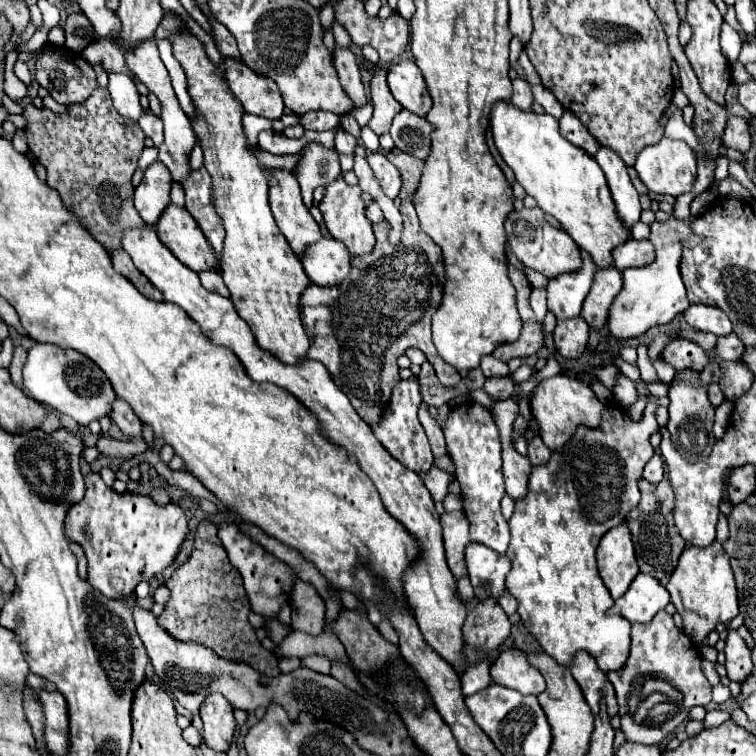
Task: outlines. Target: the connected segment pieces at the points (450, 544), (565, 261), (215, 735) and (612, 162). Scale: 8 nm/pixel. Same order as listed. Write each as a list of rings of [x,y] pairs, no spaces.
[[[446,512],[440,516],[444,528],[444,548],[446,548],[446,562],[454,578],[468,576],[464,564],[464,548],[470,544],[470,530],[468,518],[464,512]]]
[[[538,206],[522,208],[520,212],[514,210],[506,220],[506,232],[508,232],[510,250],[518,256],[518,260],[526,268],[536,270],[536,272],[544,274],[546,278],[556,278],[560,274],[576,272],[582,268],[582,256],[580,256],[580,248],[576,246],[576,242],[566,232],[552,228],[544,220],[544,212]]]
[[[210,694],[200,706],[200,718],[204,722],[206,744],[216,752],[226,752],[234,736],[234,716],[232,706],[220,694]]]
[[[602,146],[596,154],[596,162],[600,164],[600,168],[606,174],[608,186],[612,190],[614,202],[616,202],[616,210],[622,222],[626,222],[628,228],[632,228],[632,224],[636,224],[640,220],[640,200],[638,200],[638,192],[630,182],[630,176],[626,172],[626,164],[622,162],[622,158],[612,150]]]

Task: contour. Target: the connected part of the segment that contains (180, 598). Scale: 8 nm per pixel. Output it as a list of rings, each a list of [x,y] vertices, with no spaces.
[[[202,520],[198,524],[190,558],[186,564],[178,566],[166,582],[170,598],[164,604],[164,612],[158,616],[158,624],[170,636],[176,636],[176,640],[202,644],[214,652],[220,652],[220,656],[228,656],[228,660],[248,662],[264,676],[278,676],[278,658],[274,652],[266,652],[260,646],[256,632],[248,622],[250,604],[242,586],[242,576],[230,564],[216,532],[218,530],[210,520]]]

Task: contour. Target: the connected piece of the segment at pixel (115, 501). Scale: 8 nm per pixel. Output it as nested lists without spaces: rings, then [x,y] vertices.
[[[100,474],[86,476],[84,484],[84,498],[70,506],[64,518],[64,534],[84,548],[92,588],[118,600],[132,594],[140,580],[150,580],[170,566],[188,532],[186,514],[176,504],[160,506],[148,496],[118,494],[102,482]]]

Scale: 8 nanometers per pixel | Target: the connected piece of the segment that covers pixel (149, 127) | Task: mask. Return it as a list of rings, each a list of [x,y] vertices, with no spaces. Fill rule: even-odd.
[[[150,110],[144,112],[140,118],[138,118],[138,126],[144,130],[144,134],[148,138],[152,138],[154,144],[160,144],[162,142],[162,124],[160,124],[160,118],[156,114],[152,114]]]

